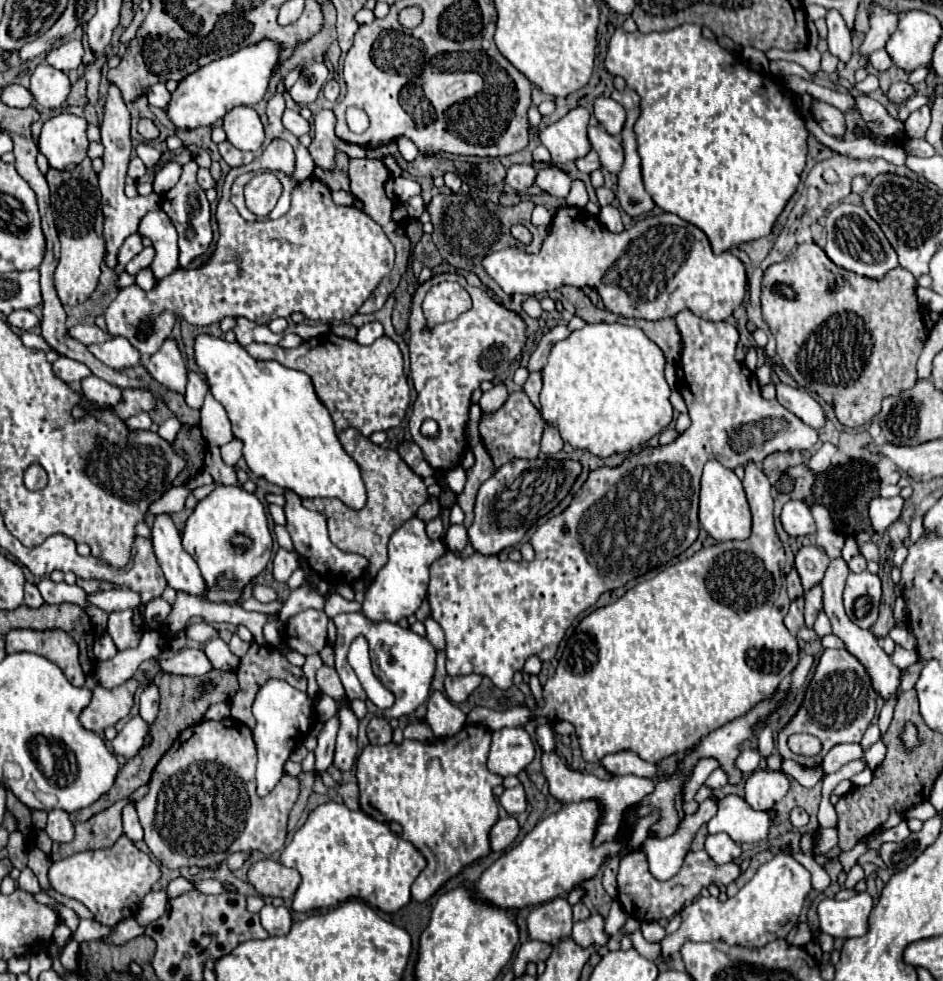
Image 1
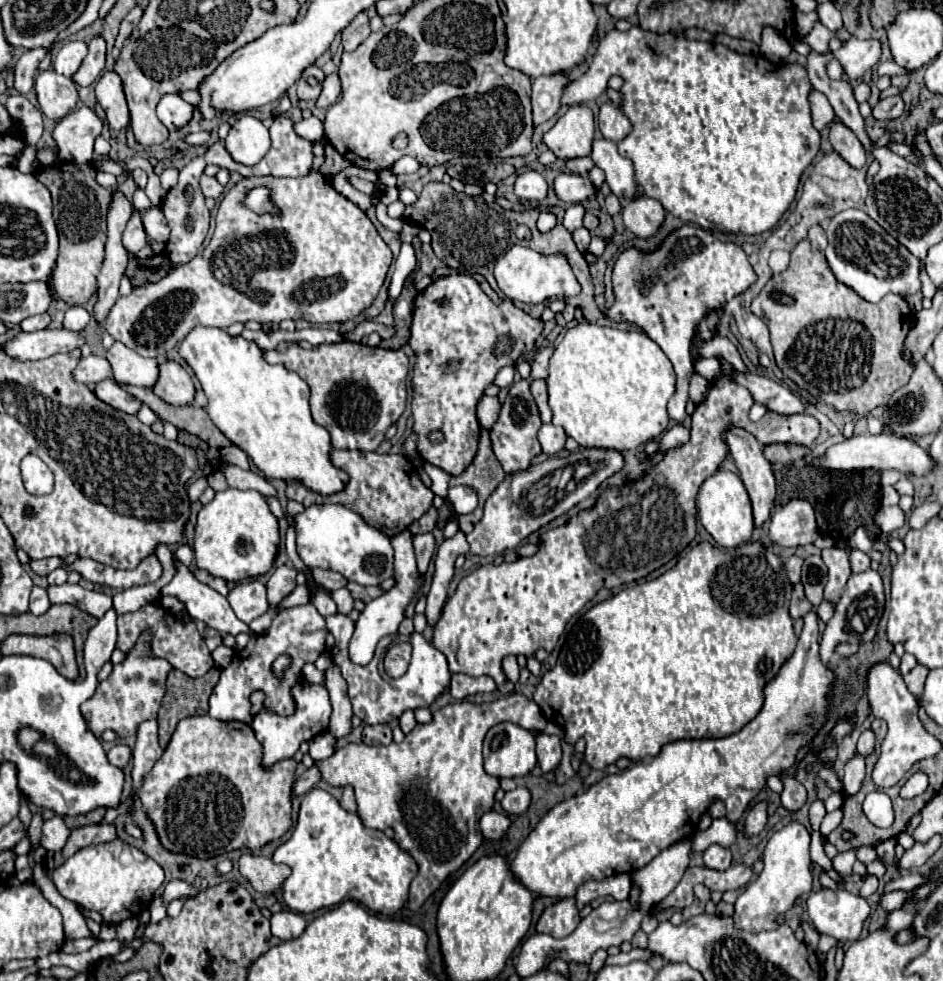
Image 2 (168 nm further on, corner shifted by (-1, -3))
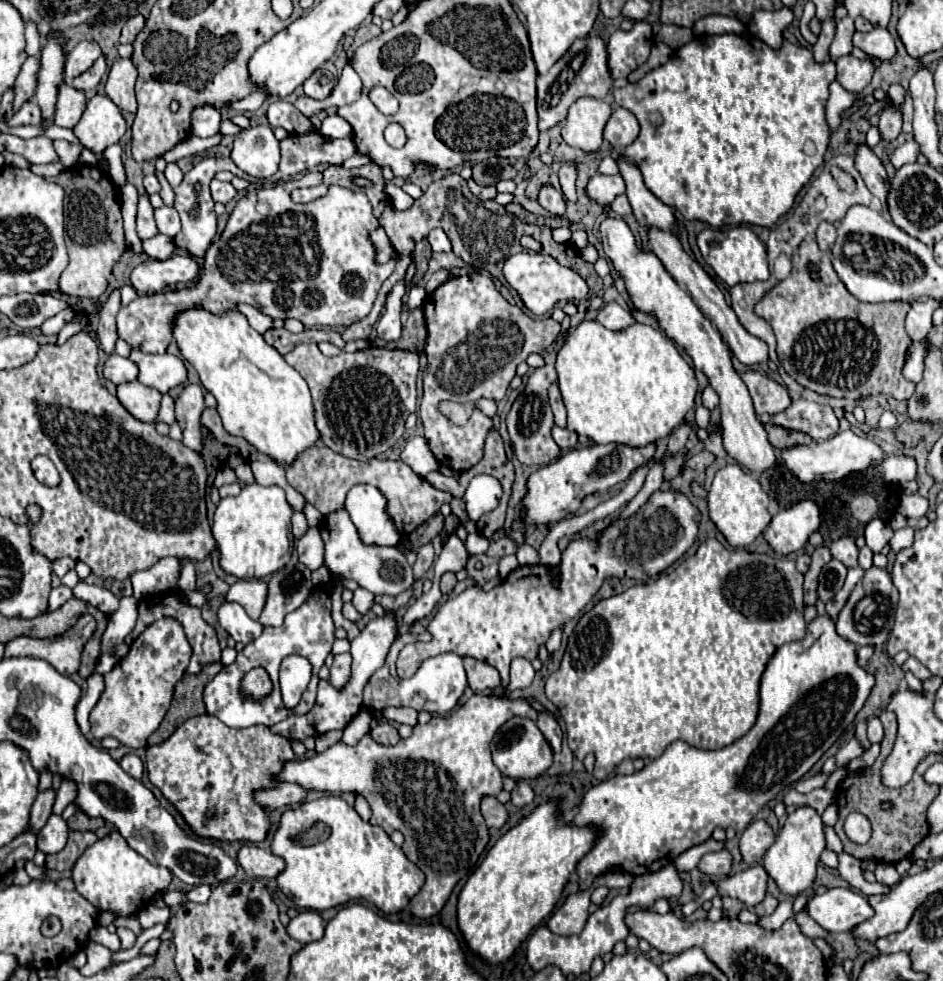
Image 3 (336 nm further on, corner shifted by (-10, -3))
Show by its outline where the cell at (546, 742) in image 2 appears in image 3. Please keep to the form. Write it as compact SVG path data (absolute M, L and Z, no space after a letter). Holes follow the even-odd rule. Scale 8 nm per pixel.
M538 712L536 726L538 726L538 728L540 728L540 732L548 738L548 742L550 742L552 750L554 750L554 752L558 752L558 750L560 750L560 742L562 742L562 730L560 730L558 722L556 722L550 714L546 714L546 712Z

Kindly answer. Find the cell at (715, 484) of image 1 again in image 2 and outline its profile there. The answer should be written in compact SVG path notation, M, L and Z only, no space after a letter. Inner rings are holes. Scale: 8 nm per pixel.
M717 470L711 474L699 494L697 494L697 510L703 528L713 536L713 540L723 548L735 548L739 544L745 544L751 540L753 534L753 514L751 514L751 502L747 496L747 490L741 482L741 478L727 470Z

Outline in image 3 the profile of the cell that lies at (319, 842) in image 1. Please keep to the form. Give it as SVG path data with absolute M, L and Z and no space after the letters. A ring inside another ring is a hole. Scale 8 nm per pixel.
M322 796L286 810L272 836L270 848L272 854L284 858L286 862L286 868L276 876L276 884L300 908L326 910L352 900L366 900L384 914L394 914L406 908L424 884L422 870L404 856L402 848L398 848L380 826L364 822L354 806L344 802L340 796Z

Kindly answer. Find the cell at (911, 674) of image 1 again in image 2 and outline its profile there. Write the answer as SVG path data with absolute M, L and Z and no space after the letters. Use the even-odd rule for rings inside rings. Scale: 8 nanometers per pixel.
M917 664L909 674L903 676L904 682L909 688L909 692L911 694L915 694L915 696L921 696L921 692L923 692L923 686L925 686L925 678L927 678L927 668L925 666L921 666L921 664Z

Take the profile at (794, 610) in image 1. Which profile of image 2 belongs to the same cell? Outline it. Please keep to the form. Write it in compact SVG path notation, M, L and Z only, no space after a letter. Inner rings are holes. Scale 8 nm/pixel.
M797 584L797 586L793 588L793 598L791 598L791 610L789 610L791 618L793 618L793 620L803 618L811 608L813 608L811 602L807 602L807 598L805 598L805 594L803 594L803 586Z

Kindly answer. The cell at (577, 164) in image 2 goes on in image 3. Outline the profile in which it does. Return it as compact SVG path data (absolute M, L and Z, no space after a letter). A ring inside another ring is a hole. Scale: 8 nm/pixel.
M562 164L560 170L558 170L558 178L560 178L560 184L562 184L562 190L564 190L564 196L568 196L568 190L574 190L574 182L576 182L576 166L574 164Z

